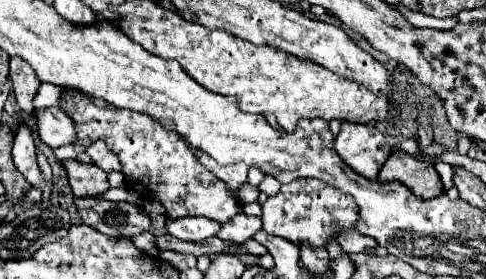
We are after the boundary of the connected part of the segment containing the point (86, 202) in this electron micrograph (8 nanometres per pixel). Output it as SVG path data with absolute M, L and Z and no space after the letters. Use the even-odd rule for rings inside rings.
M74 199L84 225L98 229L104 235L138 235L150 229L150 217L136 205L126 201L114 203L108 199Z

